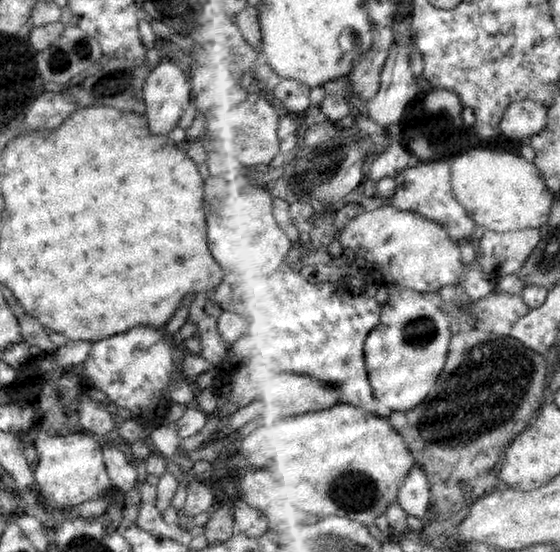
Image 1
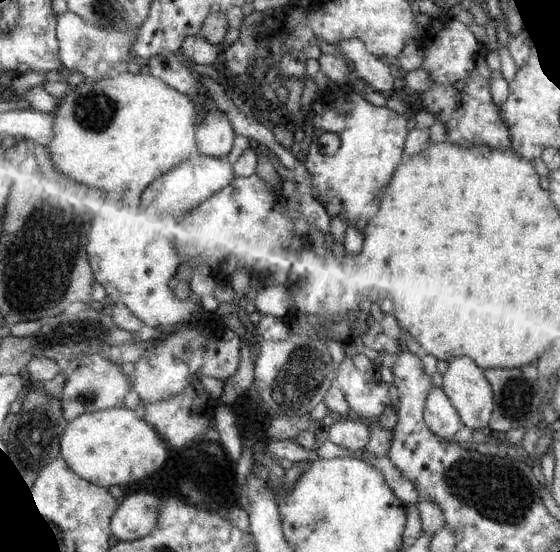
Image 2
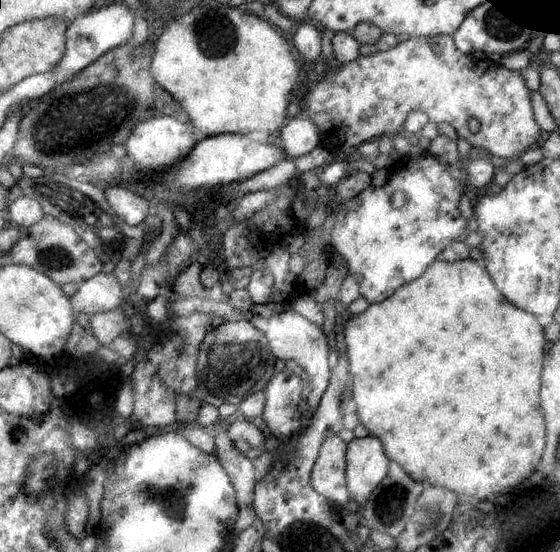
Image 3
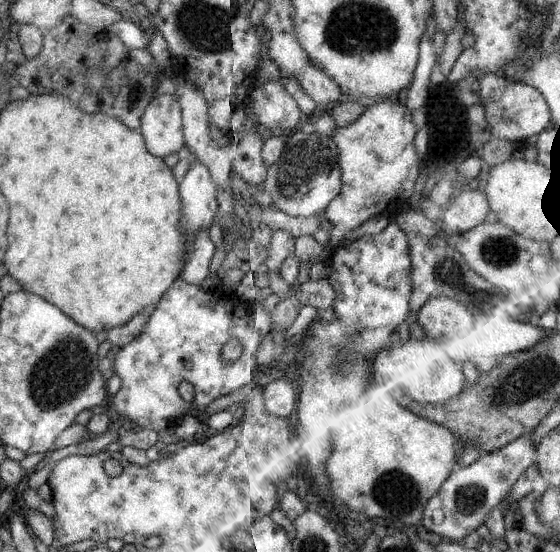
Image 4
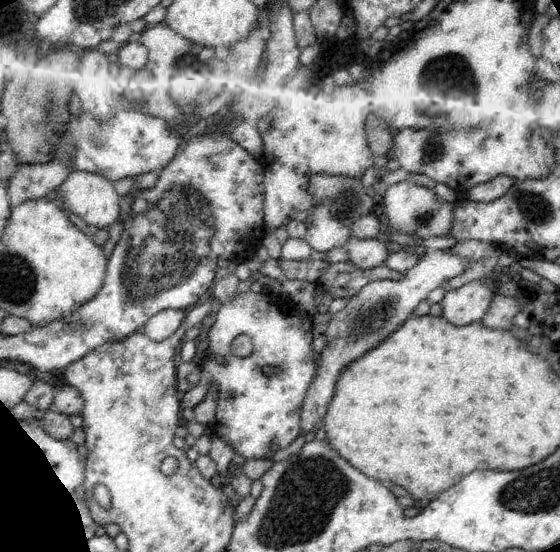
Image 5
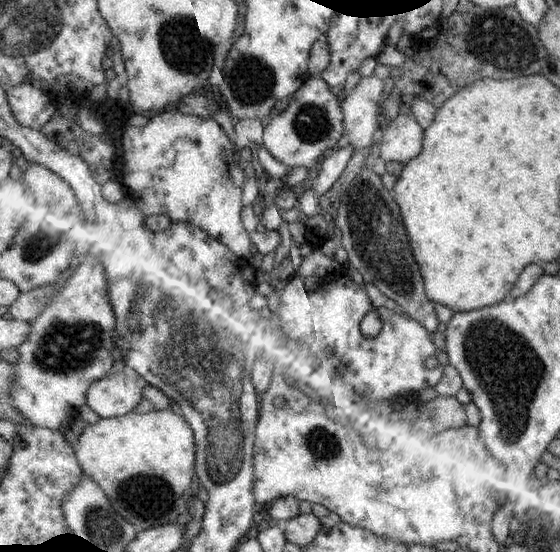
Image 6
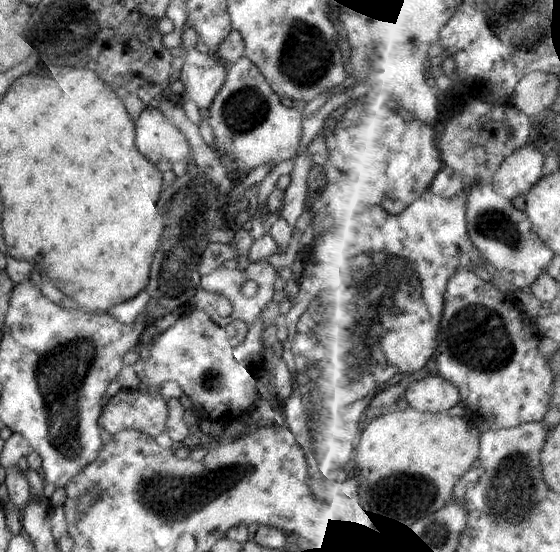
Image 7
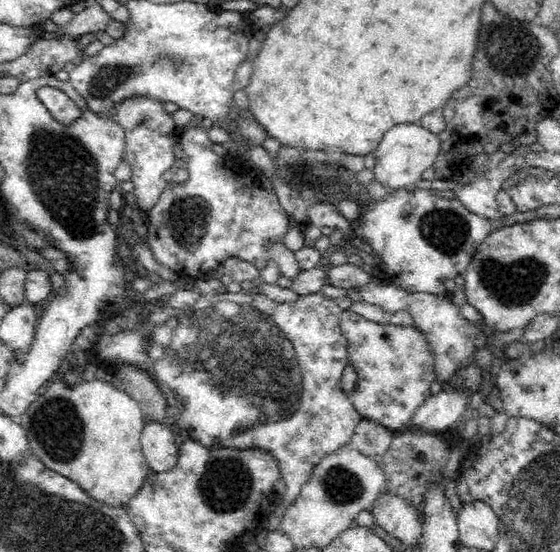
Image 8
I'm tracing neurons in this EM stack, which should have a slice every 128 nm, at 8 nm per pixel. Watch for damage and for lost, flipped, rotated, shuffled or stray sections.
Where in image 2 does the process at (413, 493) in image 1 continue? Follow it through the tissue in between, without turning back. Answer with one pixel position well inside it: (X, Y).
(37, 126)

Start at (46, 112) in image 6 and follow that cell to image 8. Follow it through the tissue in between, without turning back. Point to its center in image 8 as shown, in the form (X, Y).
(477, 523)

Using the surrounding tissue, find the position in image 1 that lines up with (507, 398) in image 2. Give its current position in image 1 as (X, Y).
(136, 79)

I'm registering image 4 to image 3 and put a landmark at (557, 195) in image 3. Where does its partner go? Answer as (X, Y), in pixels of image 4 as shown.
(14, 415)

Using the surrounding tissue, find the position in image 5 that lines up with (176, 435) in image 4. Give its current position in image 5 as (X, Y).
(194, 429)

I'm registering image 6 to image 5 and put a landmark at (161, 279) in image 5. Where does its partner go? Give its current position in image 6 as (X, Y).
(221, 364)

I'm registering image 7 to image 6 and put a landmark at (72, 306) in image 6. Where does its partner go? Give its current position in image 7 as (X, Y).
(474, 303)

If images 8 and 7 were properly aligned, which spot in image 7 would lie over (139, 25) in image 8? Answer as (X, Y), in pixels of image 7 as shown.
(21, 409)

